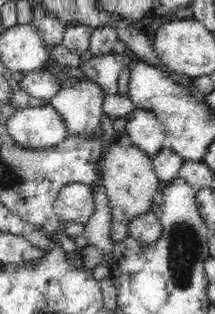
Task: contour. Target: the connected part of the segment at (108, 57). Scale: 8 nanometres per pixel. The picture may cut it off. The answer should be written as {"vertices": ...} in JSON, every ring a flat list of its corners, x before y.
{"vertices":[[111,52,102,56,93,56,88,61,82,61,79,69,88,80,95,80,97,84,100,84,105,94,118,95,120,71,128,65,132,67,135,62,135,57,128,52,123,54]]}

